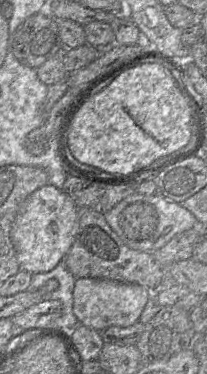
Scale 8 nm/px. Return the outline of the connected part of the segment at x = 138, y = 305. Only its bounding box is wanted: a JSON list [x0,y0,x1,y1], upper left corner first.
[73,278,151,331]

